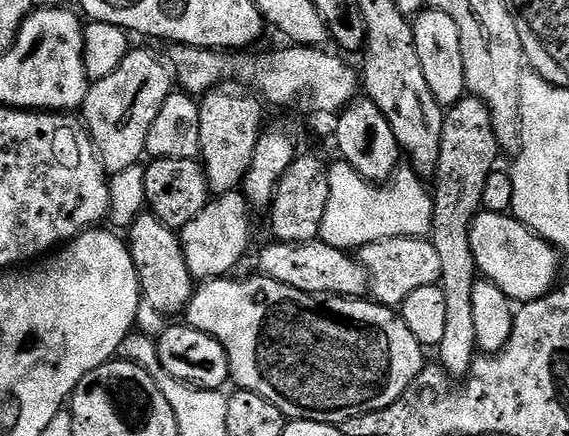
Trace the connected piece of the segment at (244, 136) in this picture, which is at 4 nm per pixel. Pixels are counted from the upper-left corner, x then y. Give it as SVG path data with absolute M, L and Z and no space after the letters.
M235 90L208 92L199 100L201 118L199 154L207 175L207 185L215 194L234 192L242 185L245 174L249 170L249 162L253 162L253 154L257 150L259 133L265 127L264 105L254 95L238 96L235 92L227 91Z

